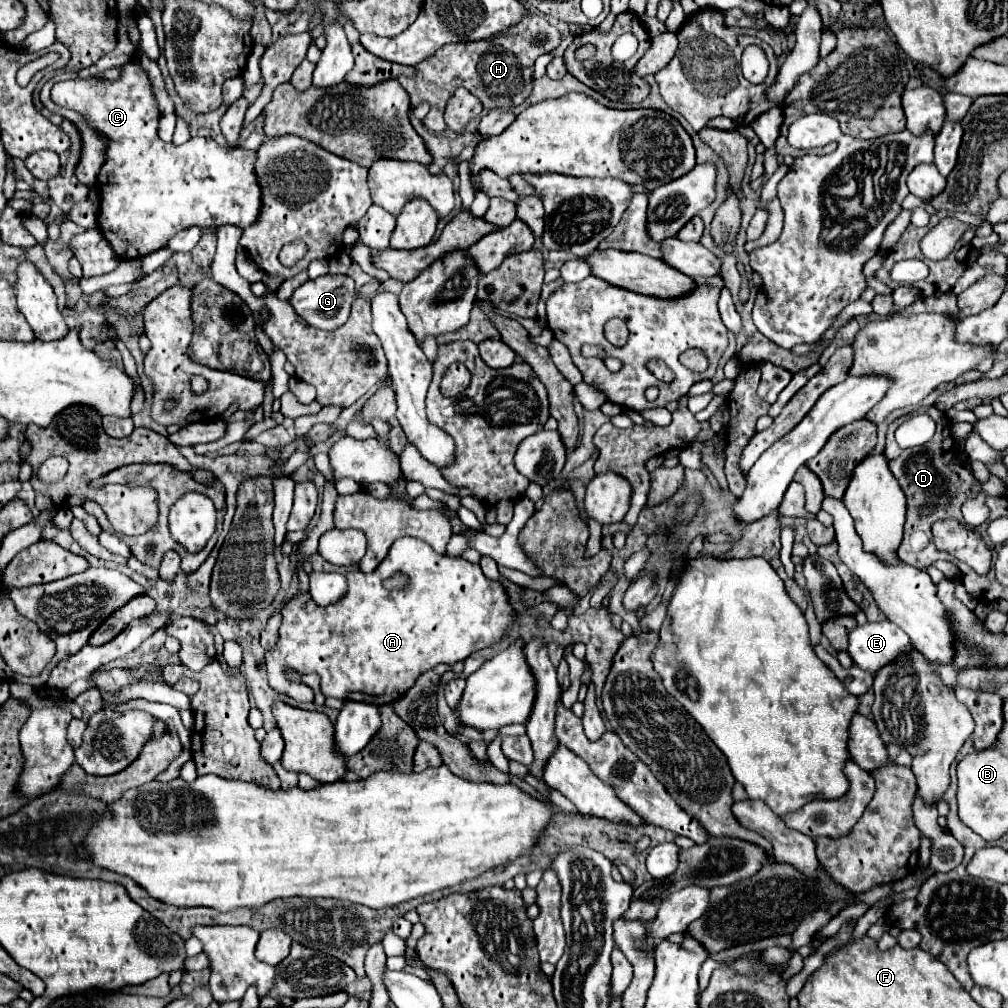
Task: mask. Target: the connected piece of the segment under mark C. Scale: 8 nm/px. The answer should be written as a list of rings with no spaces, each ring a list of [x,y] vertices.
[[[137,61],[125,63],[121,67],[121,75],[115,81],[77,77],[71,81],[59,81],[51,89],[51,101],[59,107],[81,113],[87,125],[107,141],[105,163],[95,181],[95,189],[99,191],[97,227],[119,259],[137,259],[159,251],[177,231],[189,229],[193,225],[219,227],[229,223],[245,229],[257,219],[261,209],[261,189],[257,189],[257,177],[253,177],[255,151],[241,147],[221,147],[213,139],[205,137],[191,137],[185,145],[161,141],[157,135],[161,113],[155,101],[155,93],[145,69]]]

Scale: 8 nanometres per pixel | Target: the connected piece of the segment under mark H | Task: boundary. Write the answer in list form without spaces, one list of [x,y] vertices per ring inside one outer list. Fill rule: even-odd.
[[[527,13],[519,23],[511,25],[507,31],[501,31],[485,41],[461,41],[453,45],[443,45],[443,49],[437,49],[431,57],[415,65],[413,77],[397,77],[397,81],[403,85],[403,89],[411,97],[411,105],[417,107],[421,101],[427,101],[431,105],[427,117],[423,119],[425,127],[443,133],[445,121],[443,111],[447,99],[455,93],[457,87],[469,89],[485,109],[511,109],[527,101],[531,89],[533,89],[533,63],[539,55],[551,53],[559,47],[561,33],[557,27],[553,27],[545,15],[541,13]],[[537,33],[547,33],[549,41],[545,45],[533,45],[533,37]]]

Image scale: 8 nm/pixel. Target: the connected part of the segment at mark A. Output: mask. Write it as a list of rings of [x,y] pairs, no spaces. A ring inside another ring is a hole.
[[[415,537],[397,539],[385,561],[373,573],[365,575],[361,571],[351,571],[345,579],[347,593],[333,605],[317,605],[311,593],[297,593],[283,605],[277,645],[265,653],[269,687],[277,693],[289,695],[295,701],[313,701],[313,691],[301,681],[289,681],[285,671],[291,669],[299,675],[315,671],[321,675],[321,693],[325,697],[363,701],[383,707],[403,697],[427,669],[433,669],[439,663],[455,665],[457,661],[465,661],[471,653],[497,643],[515,621],[511,603],[499,581],[487,579],[479,565],[469,563],[463,557],[439,555],[429,549],[425,541]],[[395,573],[405,575],[409,583],[405,587],[387,589],[383,581]]]

